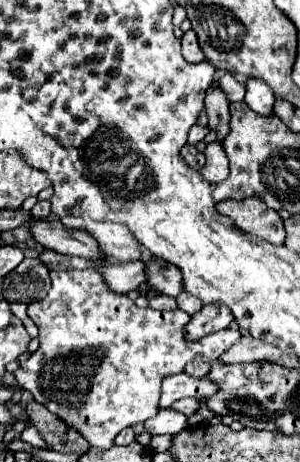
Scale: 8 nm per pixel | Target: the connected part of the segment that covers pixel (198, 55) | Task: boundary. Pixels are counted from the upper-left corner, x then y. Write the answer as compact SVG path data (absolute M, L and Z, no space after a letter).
M192 29L186 31L184 37L182 37L182 55L184 55L184 59L188 63L200 63L200 61L206 59L204 53L202 53L202 49L200 49L200 45L198 45L196 33Z

